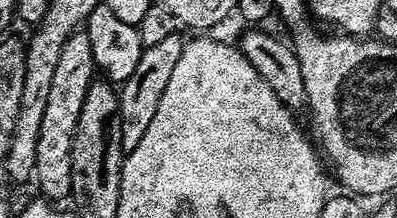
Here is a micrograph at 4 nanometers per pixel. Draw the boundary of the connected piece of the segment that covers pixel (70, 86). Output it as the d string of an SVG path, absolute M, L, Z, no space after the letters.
M76 32L65 40L65 48L61 48L61 57L57 59L57 69L53 72L53 81L49 91L45 117L41 120L41 136L37 138L37 164L35 165L34 181L39 181L39 190L44 199L70 199L71 177L73 176L73 140L77 132L77 120L81 120L81 108L85 105L85 92L89 92L91 83L96 81L97 71L93 60L93 47L89 44L86 32Z

